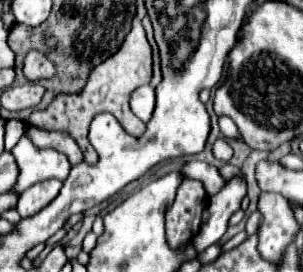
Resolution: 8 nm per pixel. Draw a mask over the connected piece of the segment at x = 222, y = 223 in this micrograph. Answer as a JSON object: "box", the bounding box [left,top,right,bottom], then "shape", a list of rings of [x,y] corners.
{"box":[194,176,246,252],"shape":[[[234,176],[226,180],[222,190],[208,200],[208,208],[204,210],[204,224],[200,226],[200,232],[194,236],[196,252],[204,252],[208,246],[216,244],[228,226],[228,218],[240,210],[240,202],[246,196],[246,178]]]}

